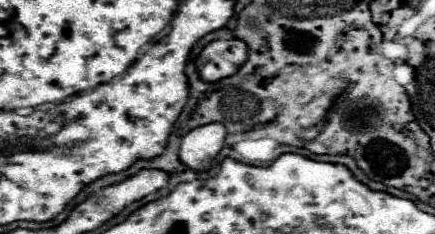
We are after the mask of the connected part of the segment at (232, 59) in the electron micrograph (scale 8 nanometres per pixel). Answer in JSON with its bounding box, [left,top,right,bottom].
[196,38,246,82]

